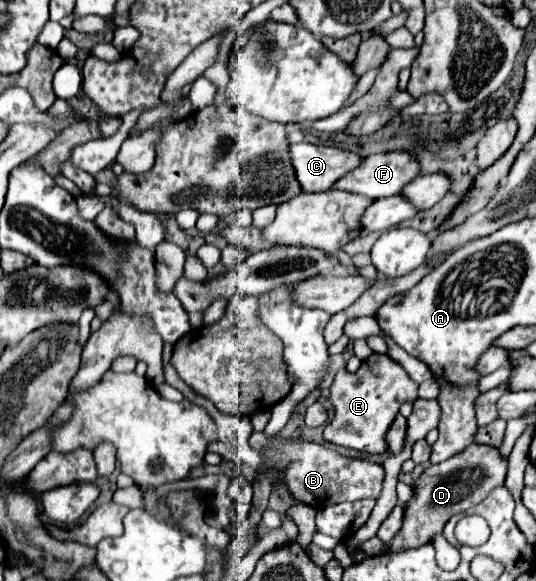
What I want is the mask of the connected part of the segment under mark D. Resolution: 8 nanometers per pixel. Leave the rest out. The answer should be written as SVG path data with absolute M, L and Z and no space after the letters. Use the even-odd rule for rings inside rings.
M472 444L464 452L448 460L428 466L418 478L418 482L414 484L416 496L406 504L404 526L396 534L396 538L386 544L386 550L396 552L402 548L418 548L430 542L430 538L436 532L442 532L450 516L476 506L488 496L492 488L504 484L506 468L508 468L506 464L508 464L508 458L502 458L498 448L486 446L486 444Z

